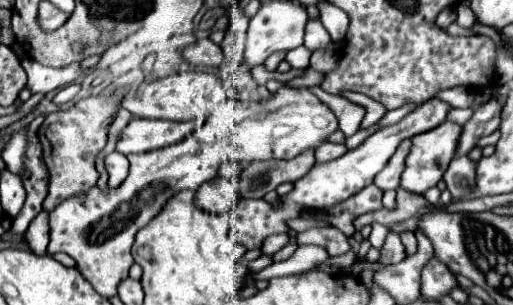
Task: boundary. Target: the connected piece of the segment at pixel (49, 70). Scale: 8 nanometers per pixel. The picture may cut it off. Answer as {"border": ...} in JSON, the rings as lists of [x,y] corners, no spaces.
{"border":[[[24,55],[24,59],[22,59],[22,67],[28,73],[28,89],[32,93],[42,93],[42,95],[52,93],[52,91],[66,87],[66,85],[74,83],[76,79],[80,79],[84,71],[78,71],[78,65],[80,63],[70,63],[66,67],[54,69],[54,67],[40,65],[38,61],[34,61],[28,55]]]}

